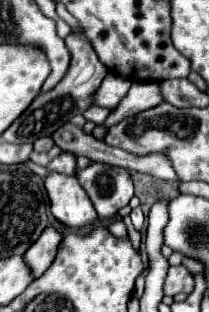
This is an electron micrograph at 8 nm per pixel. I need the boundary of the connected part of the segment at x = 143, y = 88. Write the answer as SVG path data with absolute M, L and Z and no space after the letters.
M133 82L127 96L117 104L117 108L111 110L111 114L107 116L103 126L111 128L129 116L135 116L143 110L157 106L161 100L163 98L157 92L157 82Z

